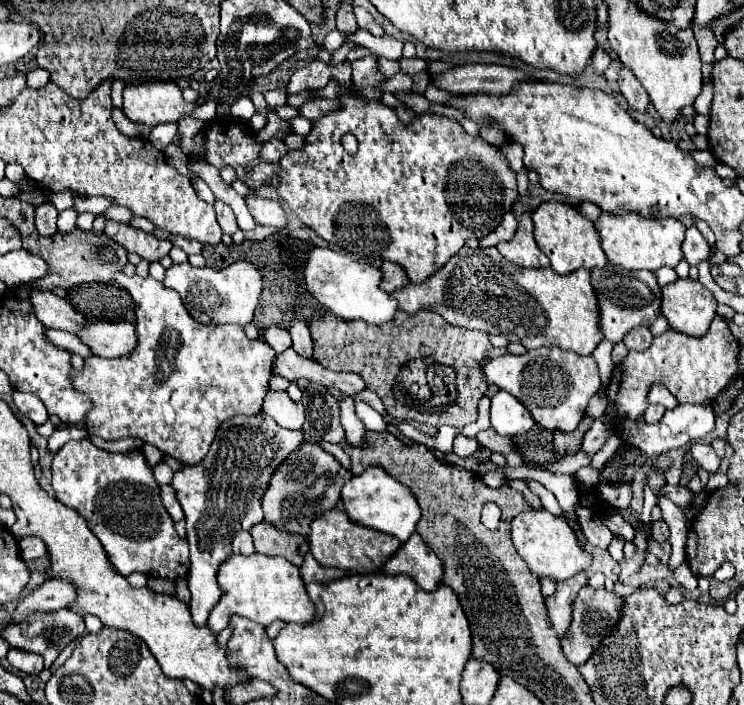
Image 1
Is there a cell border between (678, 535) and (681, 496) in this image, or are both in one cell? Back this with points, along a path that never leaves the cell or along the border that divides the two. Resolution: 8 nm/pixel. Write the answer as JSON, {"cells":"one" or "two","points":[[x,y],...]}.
{"cells":"two","points":[[659,493],[662,496],[671,499],[671,501],[673,501],[675,505],[678,505],[680,508],[682,508]]}

